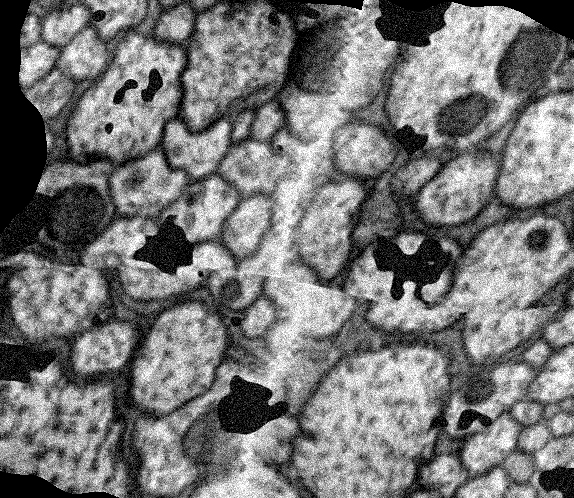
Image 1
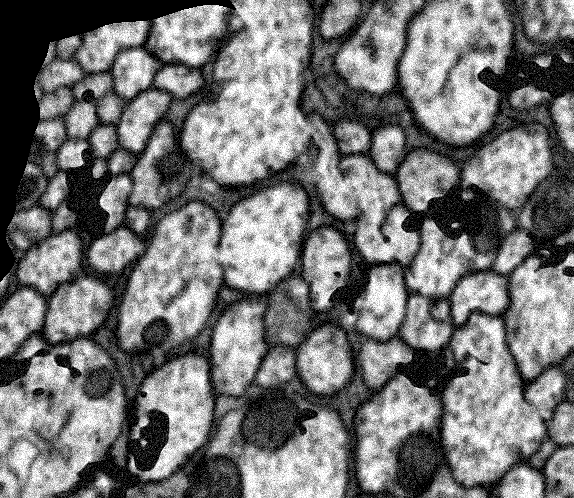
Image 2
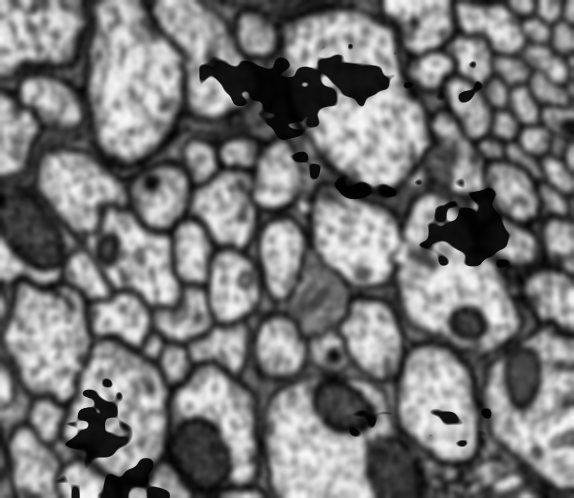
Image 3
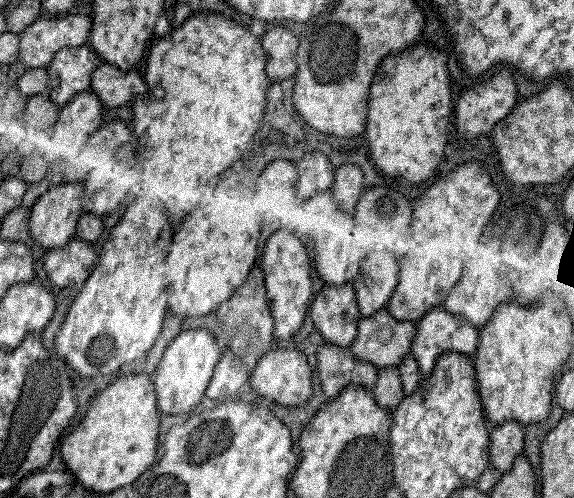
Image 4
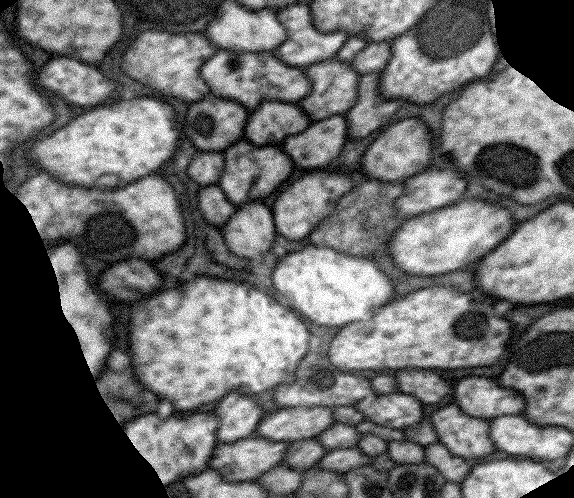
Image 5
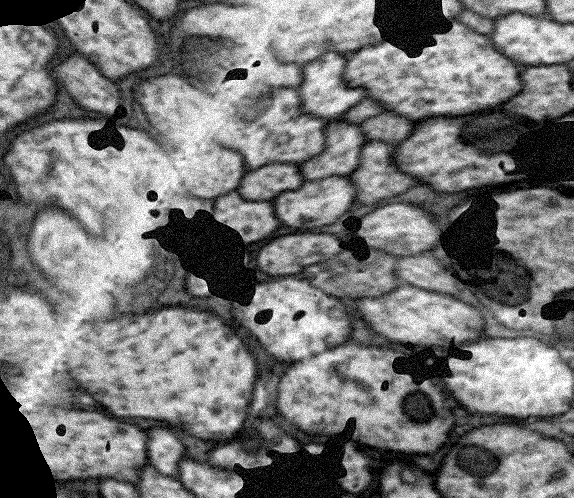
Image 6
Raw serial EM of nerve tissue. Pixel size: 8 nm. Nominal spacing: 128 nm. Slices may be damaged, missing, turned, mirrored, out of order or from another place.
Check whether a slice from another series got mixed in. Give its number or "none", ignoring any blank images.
none

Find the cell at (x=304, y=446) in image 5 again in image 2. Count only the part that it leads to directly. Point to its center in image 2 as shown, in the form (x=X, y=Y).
(x=110, y=107)

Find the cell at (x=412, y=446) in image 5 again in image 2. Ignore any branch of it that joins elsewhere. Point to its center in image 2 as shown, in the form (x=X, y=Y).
(x=60, y=188)

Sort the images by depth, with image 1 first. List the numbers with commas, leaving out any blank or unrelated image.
1, 4, 5, 3, 6, 2

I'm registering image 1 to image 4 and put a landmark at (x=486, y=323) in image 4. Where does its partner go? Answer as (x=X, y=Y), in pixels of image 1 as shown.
(x=145, y=158)

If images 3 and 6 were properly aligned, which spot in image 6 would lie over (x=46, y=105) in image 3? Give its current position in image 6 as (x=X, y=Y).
(x=101, y=86)

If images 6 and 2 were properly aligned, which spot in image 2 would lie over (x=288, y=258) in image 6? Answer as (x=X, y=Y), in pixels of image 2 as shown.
(x=324, y=264)

